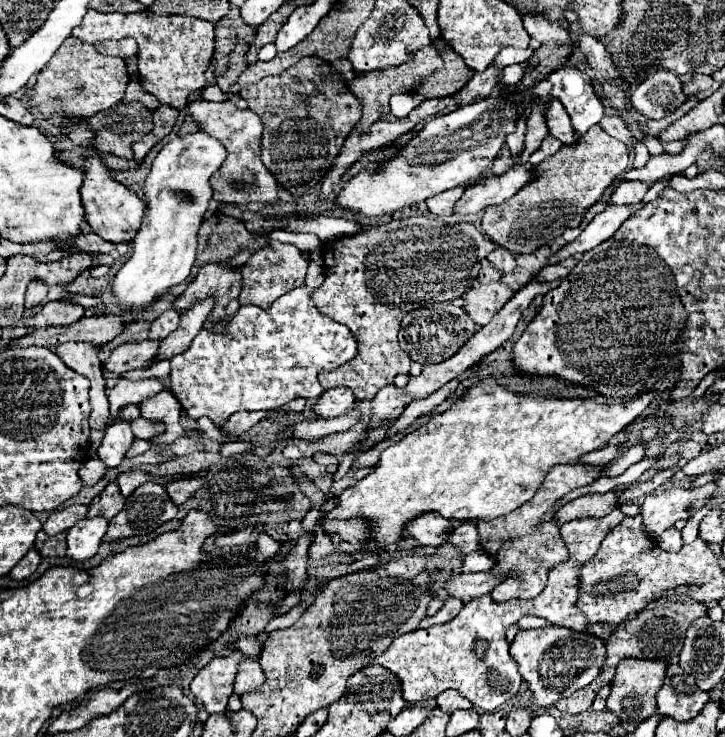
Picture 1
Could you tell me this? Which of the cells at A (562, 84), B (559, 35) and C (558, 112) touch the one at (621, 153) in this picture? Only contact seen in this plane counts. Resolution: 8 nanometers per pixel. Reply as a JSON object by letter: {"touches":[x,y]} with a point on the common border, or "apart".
{"A":{"touches":[588,129]},"B":"apart","C":{"touches":[571,143]}}

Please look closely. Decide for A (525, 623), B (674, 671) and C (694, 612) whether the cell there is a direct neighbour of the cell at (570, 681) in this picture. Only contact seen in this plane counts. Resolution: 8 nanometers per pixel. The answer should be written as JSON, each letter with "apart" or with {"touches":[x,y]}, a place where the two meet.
{"A":{"touches":[535,628]},"B":"apart","C":{"touches":[593,680]}}

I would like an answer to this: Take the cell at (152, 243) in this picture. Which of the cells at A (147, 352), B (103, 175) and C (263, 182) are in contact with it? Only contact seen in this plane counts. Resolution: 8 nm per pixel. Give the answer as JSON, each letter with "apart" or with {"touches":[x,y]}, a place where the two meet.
{"A":"apart","B":{"touches":[142,217]},"C":{"touches":[221,164]}}

